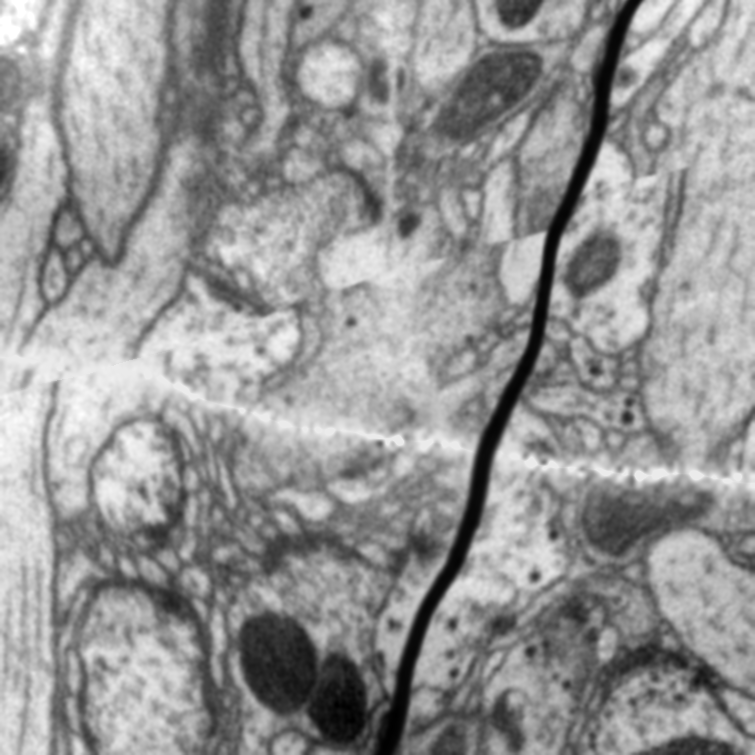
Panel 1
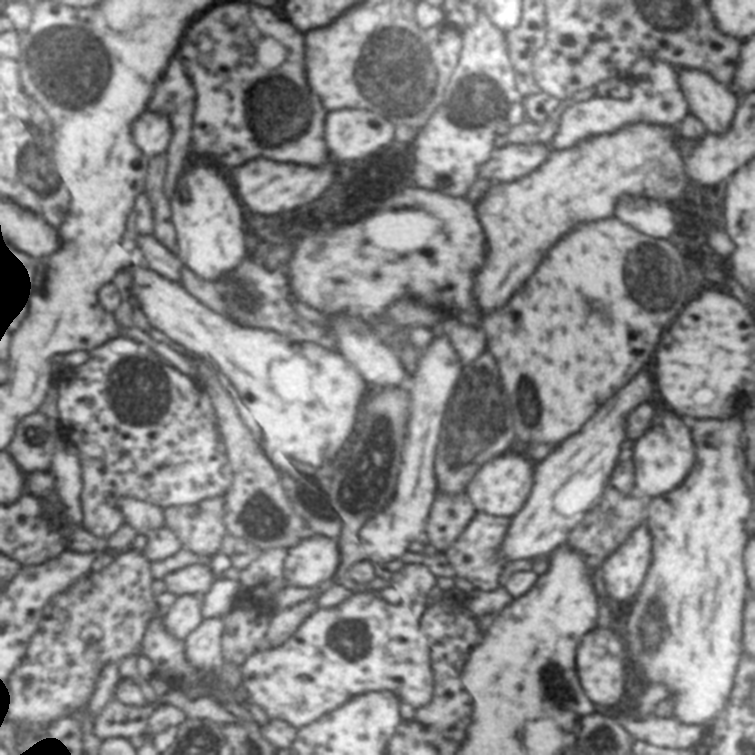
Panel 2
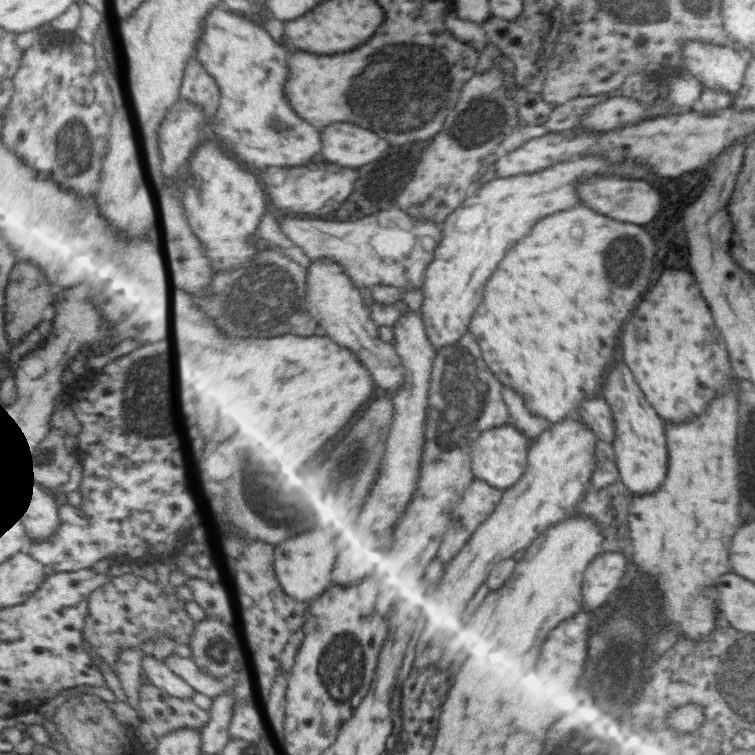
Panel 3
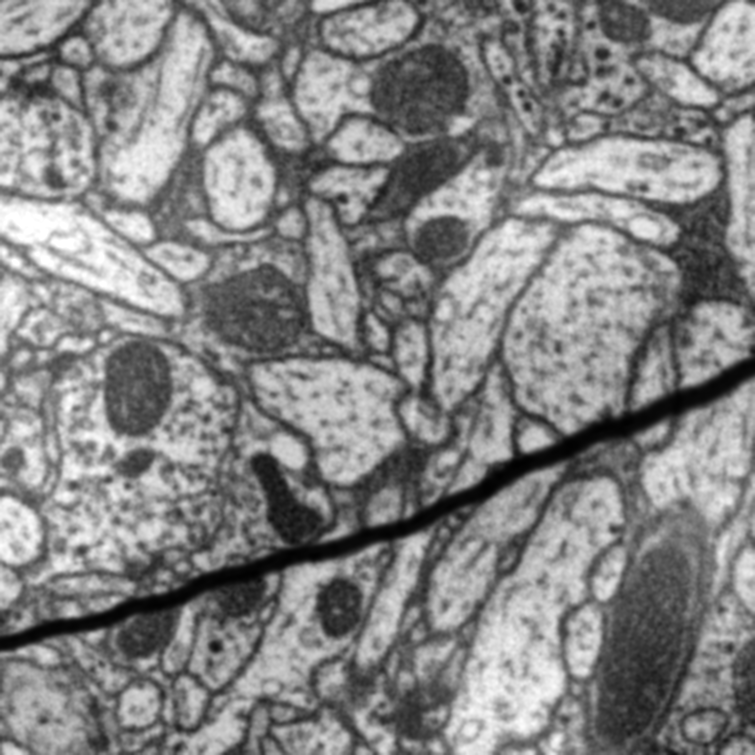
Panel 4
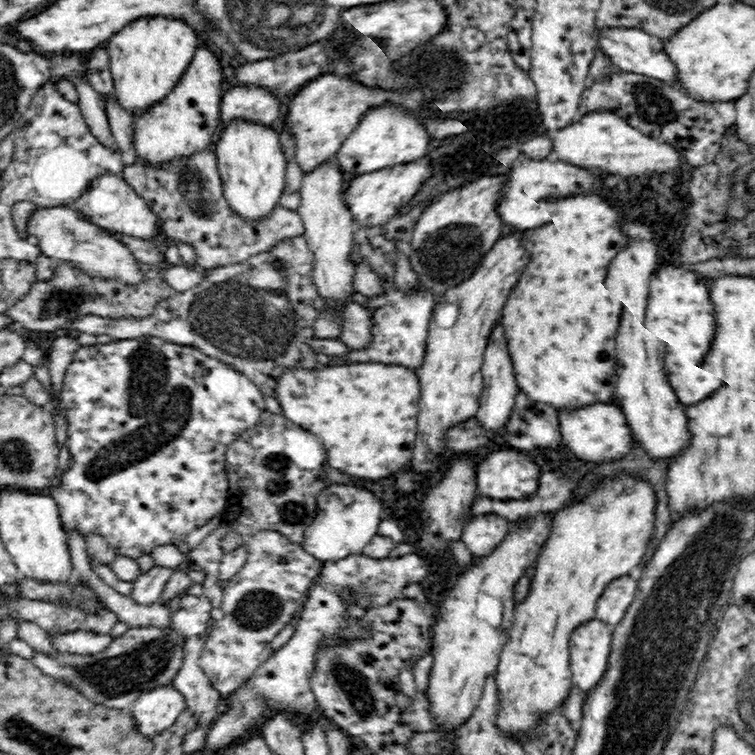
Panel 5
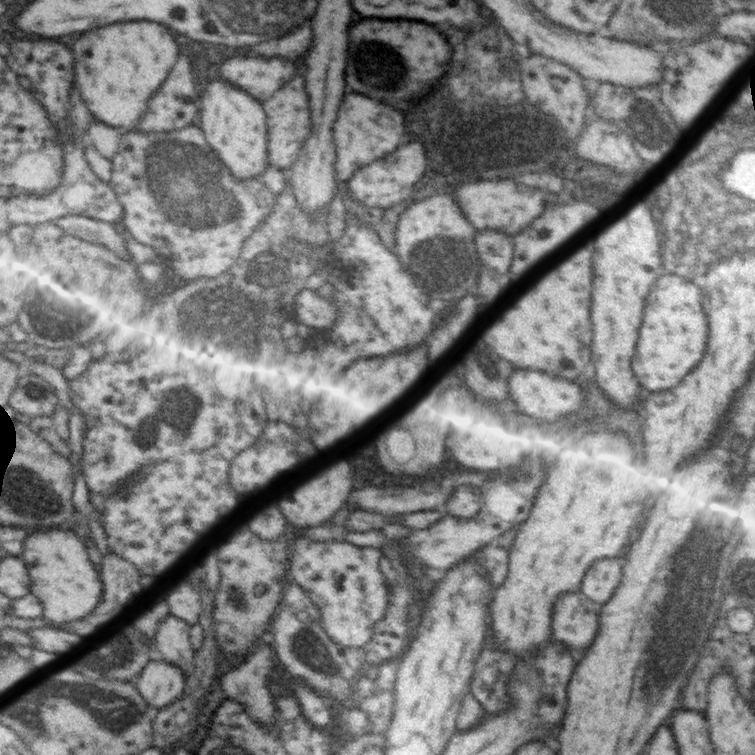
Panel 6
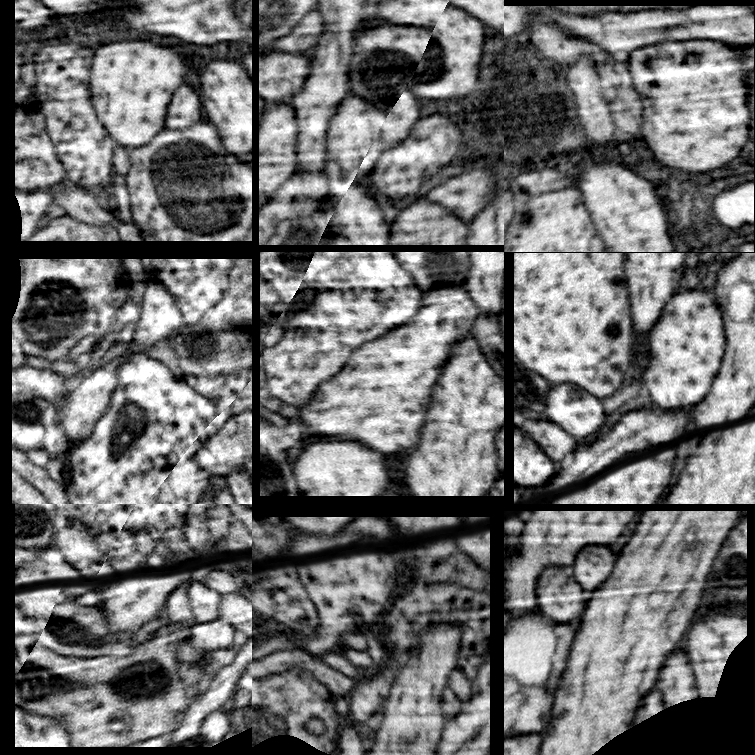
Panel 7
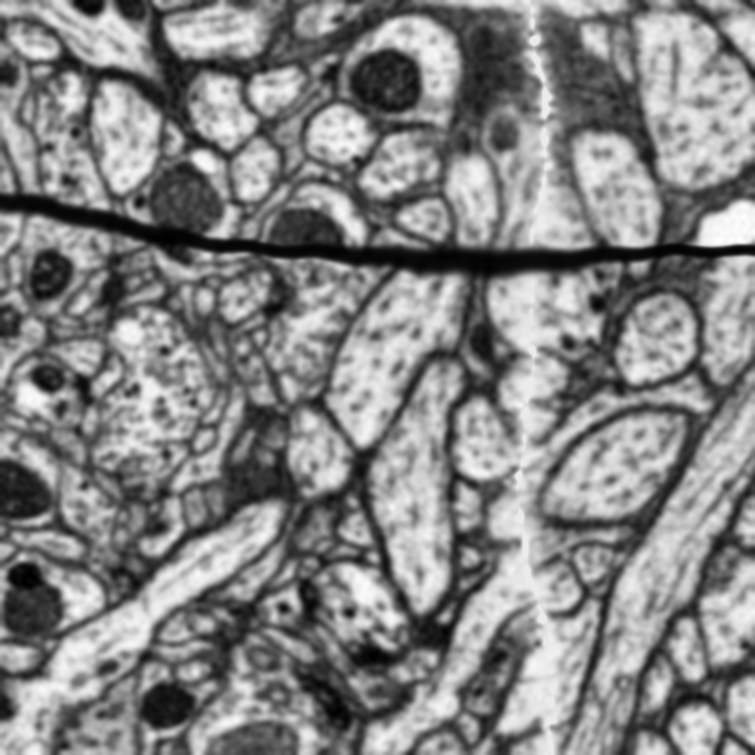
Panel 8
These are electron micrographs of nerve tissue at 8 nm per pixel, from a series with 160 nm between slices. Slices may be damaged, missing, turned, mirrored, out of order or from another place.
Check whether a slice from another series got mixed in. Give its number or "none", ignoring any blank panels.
1

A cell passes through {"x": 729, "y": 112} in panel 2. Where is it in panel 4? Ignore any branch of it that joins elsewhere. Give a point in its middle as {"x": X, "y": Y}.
{"x": 676, "y": 79}

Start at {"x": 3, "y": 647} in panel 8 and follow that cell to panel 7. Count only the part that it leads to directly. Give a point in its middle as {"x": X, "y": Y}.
{"x": 71, "y": 630}

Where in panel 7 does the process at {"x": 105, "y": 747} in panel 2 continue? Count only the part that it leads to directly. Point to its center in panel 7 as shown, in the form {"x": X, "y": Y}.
{"x": 215, "y": 635}

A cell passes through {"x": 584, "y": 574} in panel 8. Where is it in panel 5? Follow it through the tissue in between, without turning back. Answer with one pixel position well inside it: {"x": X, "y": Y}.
{"x": 613, "y": 607}

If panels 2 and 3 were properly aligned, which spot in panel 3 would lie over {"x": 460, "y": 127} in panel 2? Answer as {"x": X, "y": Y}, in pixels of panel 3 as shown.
{"x": 459, "y": 136}

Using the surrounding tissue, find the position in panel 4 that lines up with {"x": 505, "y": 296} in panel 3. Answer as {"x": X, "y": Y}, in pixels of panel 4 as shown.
{"x": 535, "y": 330}

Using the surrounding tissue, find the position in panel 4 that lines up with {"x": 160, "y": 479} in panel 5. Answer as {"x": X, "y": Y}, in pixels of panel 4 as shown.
{"x": 152, "y": 494}

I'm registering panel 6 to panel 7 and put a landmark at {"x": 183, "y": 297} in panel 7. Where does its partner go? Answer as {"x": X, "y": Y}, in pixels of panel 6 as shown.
{"x": 185, "y": 276}

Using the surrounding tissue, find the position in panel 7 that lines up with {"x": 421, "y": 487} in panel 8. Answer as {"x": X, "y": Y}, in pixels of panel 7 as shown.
{"x": 465, "y": 476}

